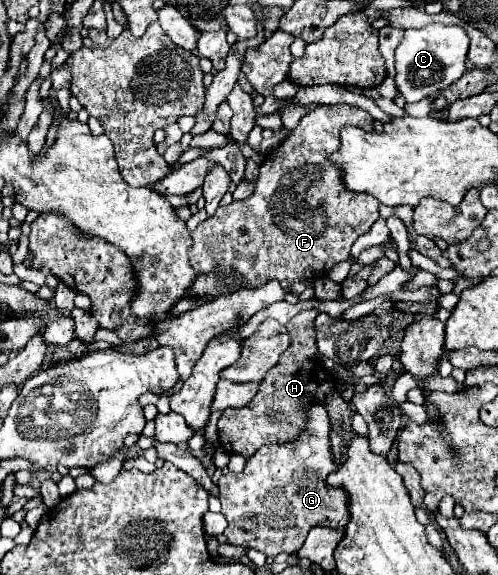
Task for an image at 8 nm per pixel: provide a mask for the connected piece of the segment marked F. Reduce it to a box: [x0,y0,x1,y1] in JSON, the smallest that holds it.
[187,105,379,303]

